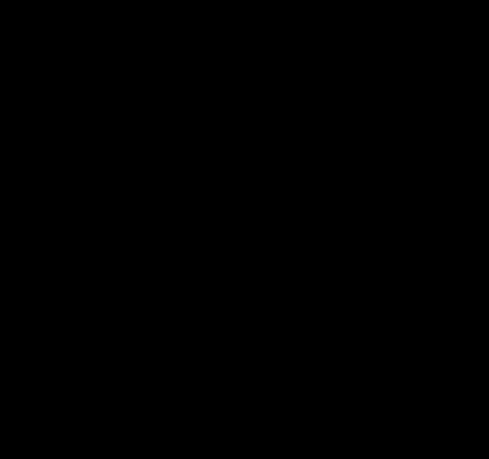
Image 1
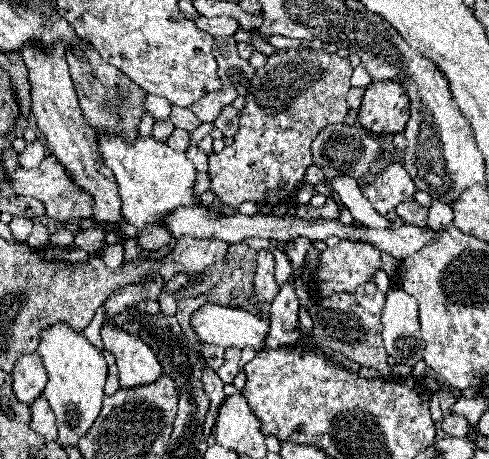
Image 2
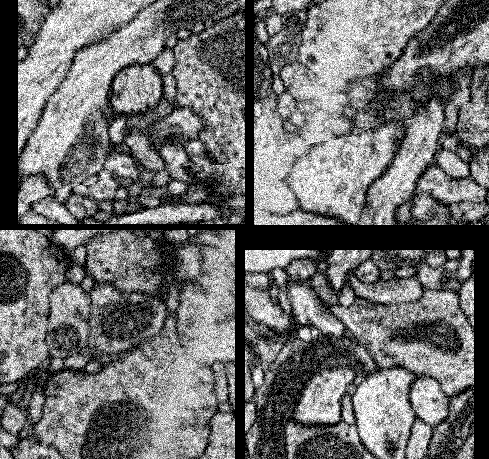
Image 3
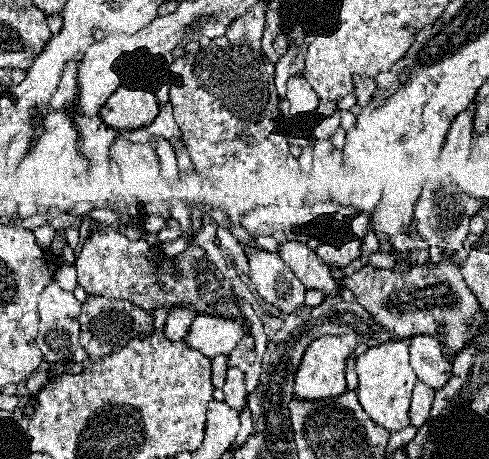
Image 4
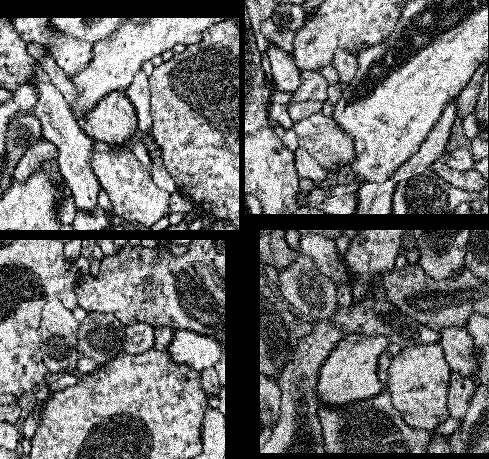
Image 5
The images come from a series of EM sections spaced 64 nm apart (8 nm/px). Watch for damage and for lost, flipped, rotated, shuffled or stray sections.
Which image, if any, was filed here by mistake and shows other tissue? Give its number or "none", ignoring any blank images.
none

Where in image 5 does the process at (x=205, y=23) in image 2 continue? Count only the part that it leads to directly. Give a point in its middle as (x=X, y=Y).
(x=259, y=7)

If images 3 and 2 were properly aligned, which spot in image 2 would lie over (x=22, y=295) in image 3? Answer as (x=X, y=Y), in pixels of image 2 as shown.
(x=446, y=300)

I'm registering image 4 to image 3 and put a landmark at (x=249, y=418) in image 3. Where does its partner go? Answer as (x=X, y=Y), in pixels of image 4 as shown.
(x=252, y=385)

